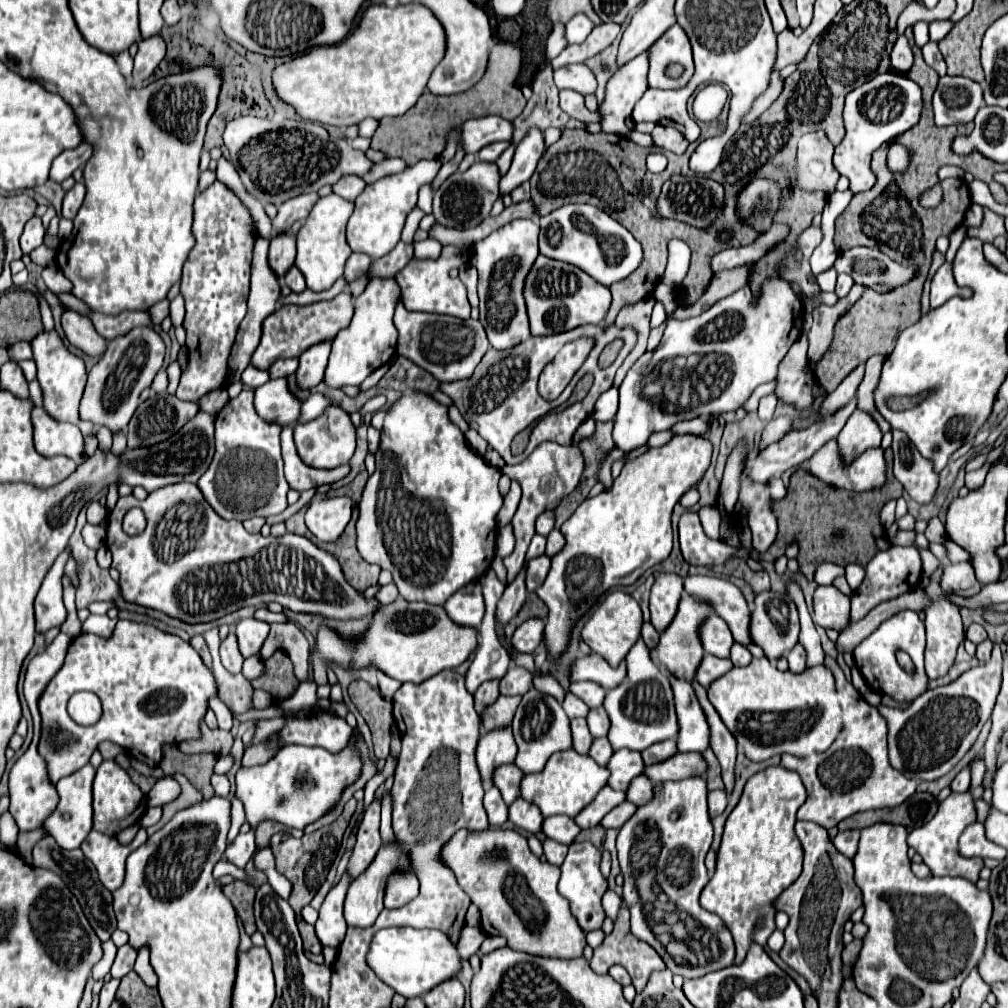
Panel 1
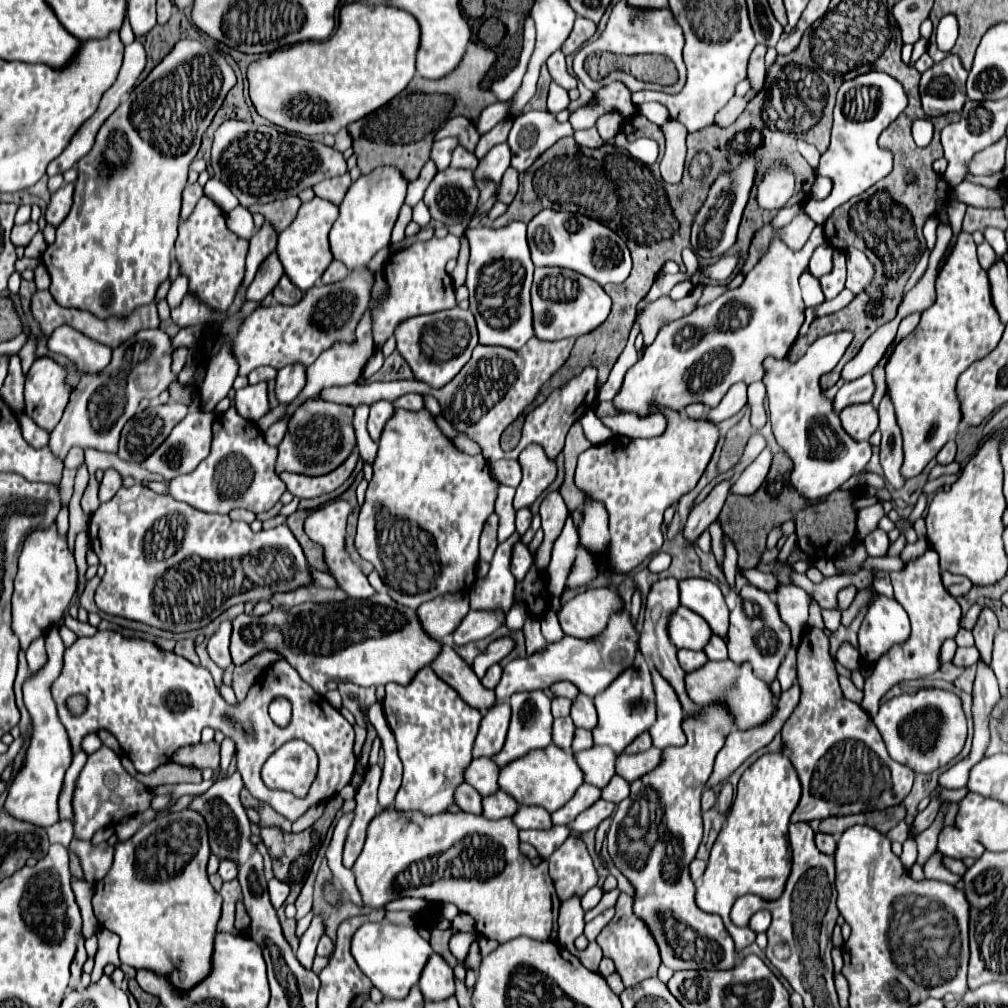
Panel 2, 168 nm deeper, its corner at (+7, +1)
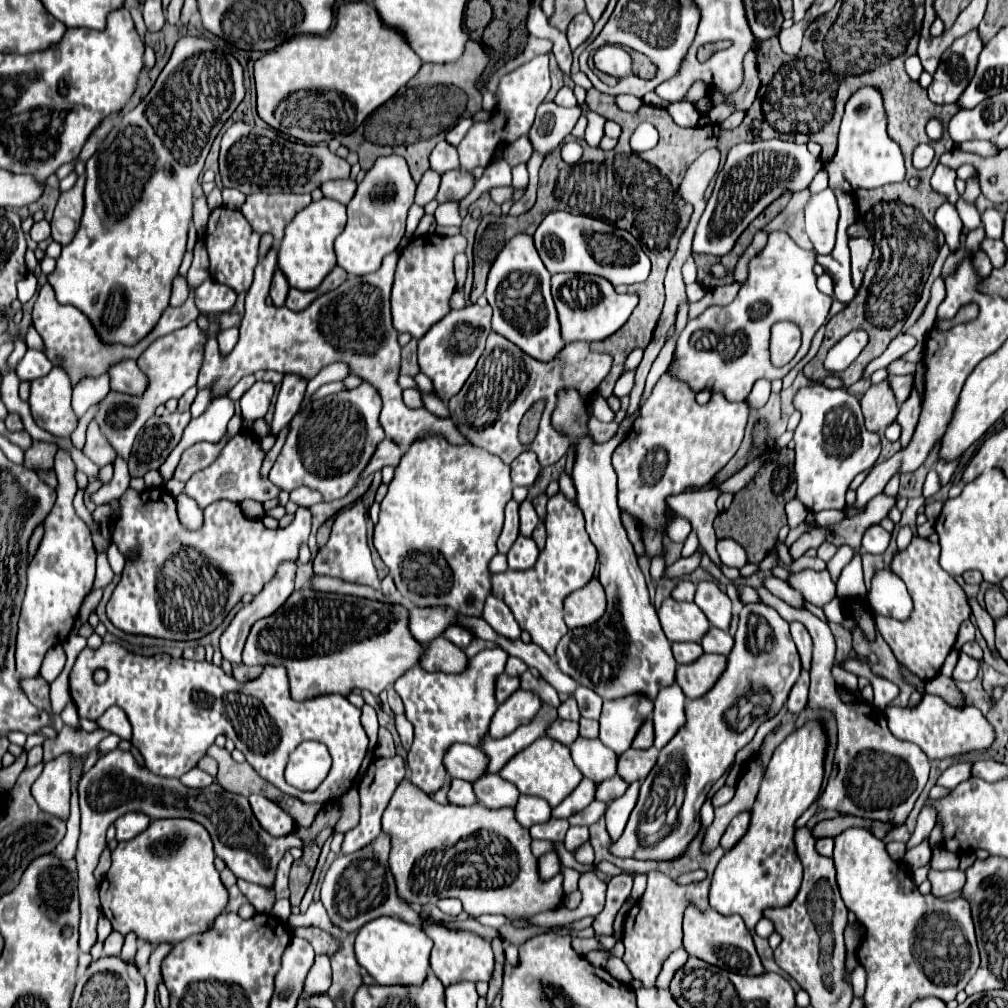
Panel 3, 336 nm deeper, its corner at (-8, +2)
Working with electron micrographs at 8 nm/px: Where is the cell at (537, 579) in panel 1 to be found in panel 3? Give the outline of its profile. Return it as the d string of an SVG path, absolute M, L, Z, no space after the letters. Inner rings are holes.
M518 535L518 539L508 551L508 569L518 569L518 571L530 569L530 565L536 563L536 557L538 557L538 547L534 539Z

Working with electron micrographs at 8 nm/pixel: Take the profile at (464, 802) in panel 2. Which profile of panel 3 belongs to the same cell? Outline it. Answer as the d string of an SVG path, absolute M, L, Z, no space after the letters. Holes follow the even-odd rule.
M452 779L450 789L448 789L448 803L452 803L452 805L476 803L476 795L472 793L472 785L464 779Z

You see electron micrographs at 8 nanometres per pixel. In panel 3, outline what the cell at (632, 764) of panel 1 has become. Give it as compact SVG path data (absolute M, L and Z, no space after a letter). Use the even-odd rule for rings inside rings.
M578 737L570 747L570 755L574 765L580 769L580 773L594 783L600 783L616 775L618 755L612 753L612 749L604 747L598 739Z

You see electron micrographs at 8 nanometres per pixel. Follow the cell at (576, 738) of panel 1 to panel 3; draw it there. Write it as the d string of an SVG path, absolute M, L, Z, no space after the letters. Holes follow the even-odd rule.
M556 719L548 729L546 735L564 743L564 745L572 745L572 741L578 737L578 723L574 721L564 721L564 719Z

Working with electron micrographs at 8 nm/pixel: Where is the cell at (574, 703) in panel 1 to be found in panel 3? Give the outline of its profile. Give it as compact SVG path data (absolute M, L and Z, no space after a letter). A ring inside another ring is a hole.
M568 697L560 707L558 707L558 717L560 719L570 719L570 721L578 721L580 713L578 713L578 705L574 697Z

